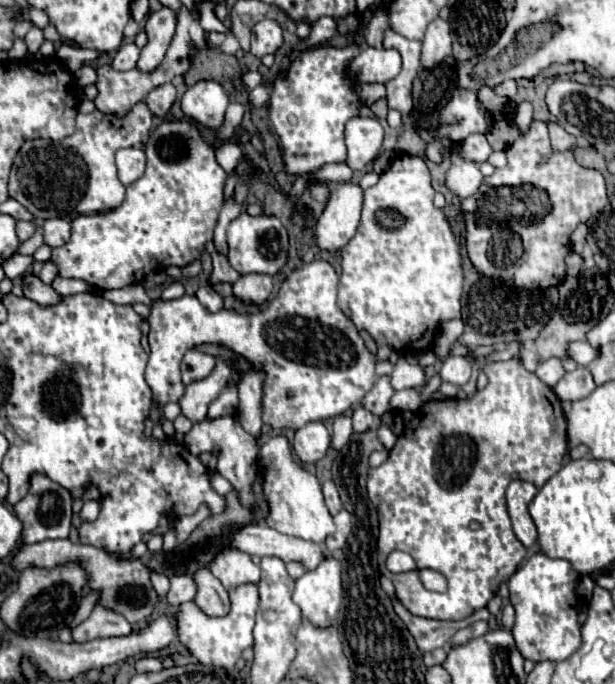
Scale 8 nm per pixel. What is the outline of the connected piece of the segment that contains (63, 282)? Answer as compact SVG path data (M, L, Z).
M57 276L51 286L57 290L57 294L61 296L71 296L71 294L79 294L79 292L87 292L91 286L85 280L69 280L69 278L61 278Z

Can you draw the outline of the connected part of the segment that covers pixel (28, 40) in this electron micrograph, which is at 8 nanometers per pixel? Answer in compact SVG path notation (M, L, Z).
M31 28L25 36L25 44L27 44L27 52L29 56L35 56L39 52L39 46L43 42L43 32L39 28Z

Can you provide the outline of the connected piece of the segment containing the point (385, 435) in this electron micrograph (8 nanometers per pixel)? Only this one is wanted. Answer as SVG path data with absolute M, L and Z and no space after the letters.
M383 423L379 425L377 437L387 450L391 450L397 440L397 436Z

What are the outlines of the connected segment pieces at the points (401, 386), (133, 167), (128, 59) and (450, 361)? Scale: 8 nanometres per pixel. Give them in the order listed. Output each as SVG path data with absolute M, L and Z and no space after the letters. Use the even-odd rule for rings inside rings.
M399 358L391 372L391 386L395 390L405 390L405 388L421 388L423 384L425 384L423 368L417 364L409 364L405 358Z
M139 148L119 150L115 154L115 162L117 162L117 176L125 186L139 180L145 172L145 152Z
M127 42L127 44L123 44L123 46L117 50L111 66L113 66L115 70L133 70L133 68L137 66L139 52L141 52L141 50L139 50L133 42Z
M451 354L441 366L441 378L455 386L467 384L467 380L471 378L471 372L473 372L473 364L467 360L467 356Z

